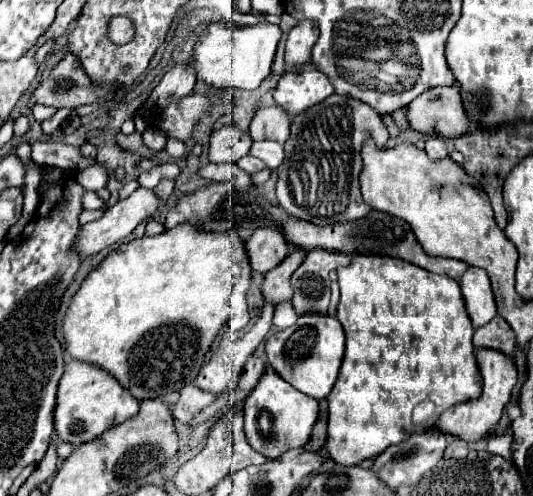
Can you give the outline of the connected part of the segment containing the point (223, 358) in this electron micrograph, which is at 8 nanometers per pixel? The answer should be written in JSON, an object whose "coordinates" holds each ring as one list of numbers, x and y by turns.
{"coordinates":[[264,305,262,307,262,315,260,319,256,321,256,325,250,329,250,331,244,331,244,333,226,333,224,335,224,341,220,345,220,349,212,355,212,359,202,367,200,375,196,377,194,385,204,389,204,391,210,391,214,395,220,395,224,391,234,391,238,381,240,381,240,375,242,375,242,367,244,363,248,361,248,357,256,351,256,347,266,339,266,333,270,331,272,327,272,317,274,317,274,305]]}

